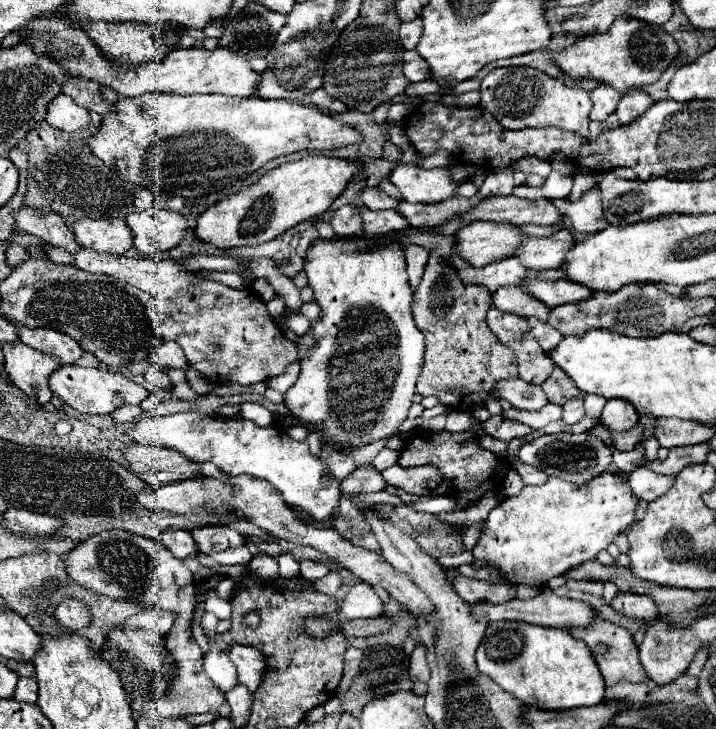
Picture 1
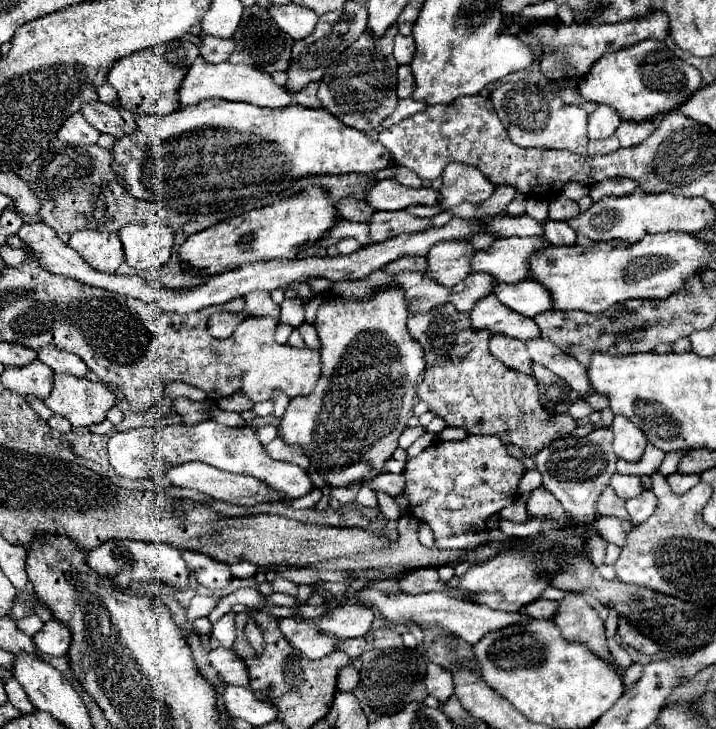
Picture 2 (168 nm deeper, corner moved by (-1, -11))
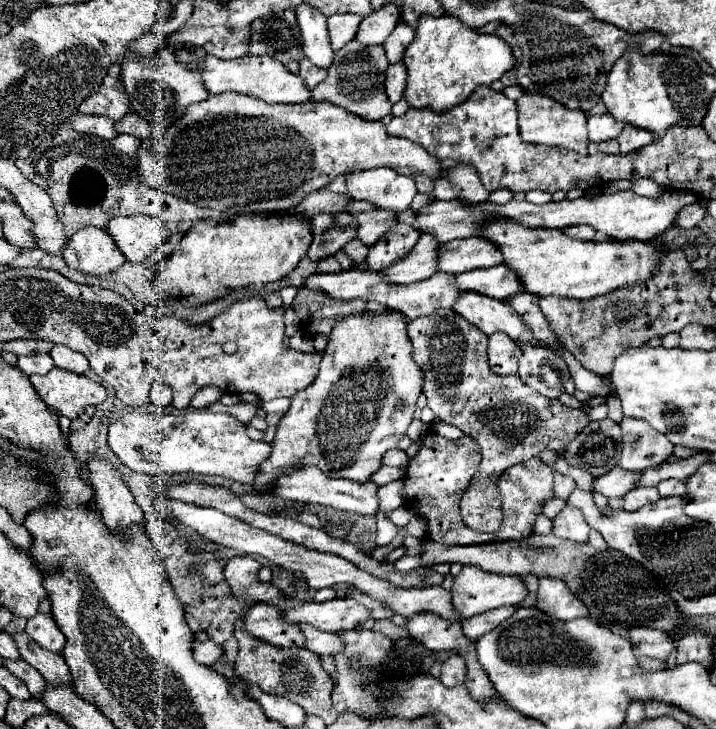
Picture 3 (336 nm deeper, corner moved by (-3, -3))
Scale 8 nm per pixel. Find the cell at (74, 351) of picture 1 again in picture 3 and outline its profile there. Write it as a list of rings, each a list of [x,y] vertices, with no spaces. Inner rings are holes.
[[[52,346],[50,356],[52,356],[52,360],[54,360],[56,366],[60,366],[64,370],[72,370],[76,374],[82,374],[82,372],[86,372],[90,368],[86,356],[82,356],[76,350],[70,350],[66,346]]]

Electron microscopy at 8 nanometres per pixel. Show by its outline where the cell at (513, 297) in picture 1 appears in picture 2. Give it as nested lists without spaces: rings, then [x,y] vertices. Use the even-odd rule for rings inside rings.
[[[486,296],[478,300],[468,312],[474,330],[488,330],[492,334],[504,334],[510,338],[518,338],[522,342],[538,338],[538,326],[532,318],[520,316],[518,312],[510,312],[510,308],[498,304],[494,296]]]

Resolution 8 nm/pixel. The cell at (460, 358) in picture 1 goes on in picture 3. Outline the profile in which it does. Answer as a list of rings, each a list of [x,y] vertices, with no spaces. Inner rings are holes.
[[[440,308],[440,312],[434,312],[432,316],[422,316],[422,318],[408,322],[408,336],[410,336],[412,346],[414,346],[414,360],[424,372],[422,392],[428,398],[428,408],[436,414],[438,420],[452,424],[452,426],[458,426],[464,434],[472,436],[480,444],[480,450],[482,450],[480,468],[476,470],[468,490],[464,492],[462,502],[460,502],[462,520],[464,520],[464,524],[468,524],[468,528],[472,528],[476,532],[496,532],[500,528],[500,522],[502,522],[500,504],[502,502],[500,502],[500,496],[496,492],[498,476],[506,468],[510,468],[514,464],[522,464],[534,456],[538,456],[544,450],[554,450],[558,454],[556,466],[561,474],[570,476],[579,489],[594,494],[592,475],[586,470],[568,465],[560,458],[564,444],[568,444],[580,430],[584,430],[590,424],[590,418],[586,412],[568,408],[558,400],[544,398],[542,394],[532,390],[528,384],[524,384],[520,380],[520,376],[494,374],[488,360],[486,360],[488,336],[484,336],[484,332],[480,332],[478,328],[472,328],[472,324],[468,324],[468,320],[464,320],[458,312],[452,312],[452,308],[450,310]]]

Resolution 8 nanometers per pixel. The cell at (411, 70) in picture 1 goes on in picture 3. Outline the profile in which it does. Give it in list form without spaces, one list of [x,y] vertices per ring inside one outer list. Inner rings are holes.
[[[396,62],[386,70],[386,94],[392,102],[398,102],[404,96],[406,88],[406,68],[404,62]]]

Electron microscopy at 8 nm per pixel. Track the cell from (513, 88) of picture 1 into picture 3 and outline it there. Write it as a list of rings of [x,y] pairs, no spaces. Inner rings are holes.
[[[528,90],[522,92],[522,96],[516,100],[518,110],[518,124],[520,124],[520,136],[524,142],[544,144],[544,146],[564,146],[566,150],[574,150],[578,154],[588,154],[588,136],[586,136],[586,114],[582,110],[570,110],[564,104],[540,96],[530,94]]]

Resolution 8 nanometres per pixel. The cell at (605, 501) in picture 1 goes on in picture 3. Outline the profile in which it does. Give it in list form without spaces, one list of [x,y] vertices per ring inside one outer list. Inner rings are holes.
[[[464,566],[462,572],[454,578],[454,586],[450,592],[452,592],[452,604],[460,612],[462,618],[470,618],[470,616],[476,616],[476,614],[500,608],[500,606],[520,604],[528,596],[528,588],[522,578],[490,574],[476,566]]]

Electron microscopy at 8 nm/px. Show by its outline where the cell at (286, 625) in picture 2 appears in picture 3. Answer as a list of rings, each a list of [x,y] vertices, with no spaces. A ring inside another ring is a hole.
[[[254,604],[246,614],[246,630],[274,646],[292,648],[292,646],[304,646],[306,638],[302,630],[296,624],[288,624],[282,620],[280,612],[272,608],[272,604]]]

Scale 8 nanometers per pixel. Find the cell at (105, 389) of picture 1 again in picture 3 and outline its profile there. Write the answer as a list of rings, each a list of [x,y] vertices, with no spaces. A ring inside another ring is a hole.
[[[52,368],[48,374],[32,374],[32,386],[48,408],[76,420],[88,406],[98,406],[106,400],[106,388],[96,380],[74,374],[62,368]]]

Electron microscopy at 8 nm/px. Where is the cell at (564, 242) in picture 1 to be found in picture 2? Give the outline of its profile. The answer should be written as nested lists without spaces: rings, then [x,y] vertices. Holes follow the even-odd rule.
[[[538,238],[494,240],[494,244],[490,244],[486,250],[474,252],[470,266],[472,272],[486,272],[496,282],[516,284],[528,278],[526,260],[530,260],[538,248],[546,248],[546,244],[546,240]]]

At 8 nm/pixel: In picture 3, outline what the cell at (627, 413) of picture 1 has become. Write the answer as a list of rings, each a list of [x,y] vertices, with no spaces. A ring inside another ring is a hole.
[[[622,418],[620,466],[626,470],[646,470],[666,462],[674,444],[648,422],[636,418]]]

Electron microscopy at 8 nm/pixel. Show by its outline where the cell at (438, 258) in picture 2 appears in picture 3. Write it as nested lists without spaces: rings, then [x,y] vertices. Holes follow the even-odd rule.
[[[420,236],[418,244],[404,260],[384,270],[386,282],[410,284],[426,280],[428,276],[436,274],[436,244],[440,242],[432,240],[432,236]]]

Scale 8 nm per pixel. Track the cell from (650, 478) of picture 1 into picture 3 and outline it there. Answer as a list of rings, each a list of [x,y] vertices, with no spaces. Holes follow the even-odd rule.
[[[642,486],[634,488],[632,492],[628,492],[624,496],[624,510],[628,510],[628,512],[640,510],[642,506],[656,502],[658,498],[660,498],[660,494],[658,494],[656,488],[642,488]]]

